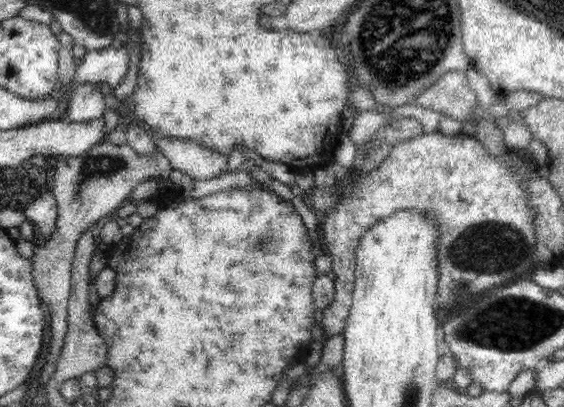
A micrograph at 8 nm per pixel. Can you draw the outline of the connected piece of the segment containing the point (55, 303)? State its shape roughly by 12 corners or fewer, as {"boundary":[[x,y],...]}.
{"boundary":[[109,141],[57,162],[56,227],[32,247],[49,311],[38,377],[53,377],[68,330],[77,242],[171,164]]}

